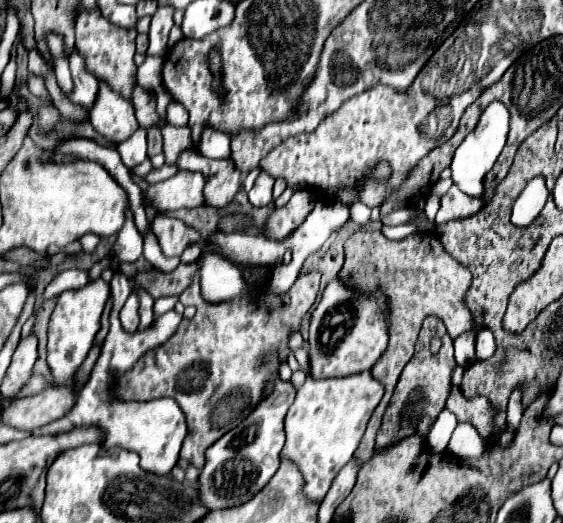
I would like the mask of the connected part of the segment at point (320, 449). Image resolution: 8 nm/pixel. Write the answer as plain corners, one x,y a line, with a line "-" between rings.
370,371
344,379
312,379
298,389
296,401
286,415
286,445
282,459
292,461
304,477
304,495
312,501
322,501
338,471
352,459
372,409
380,403
384,387

